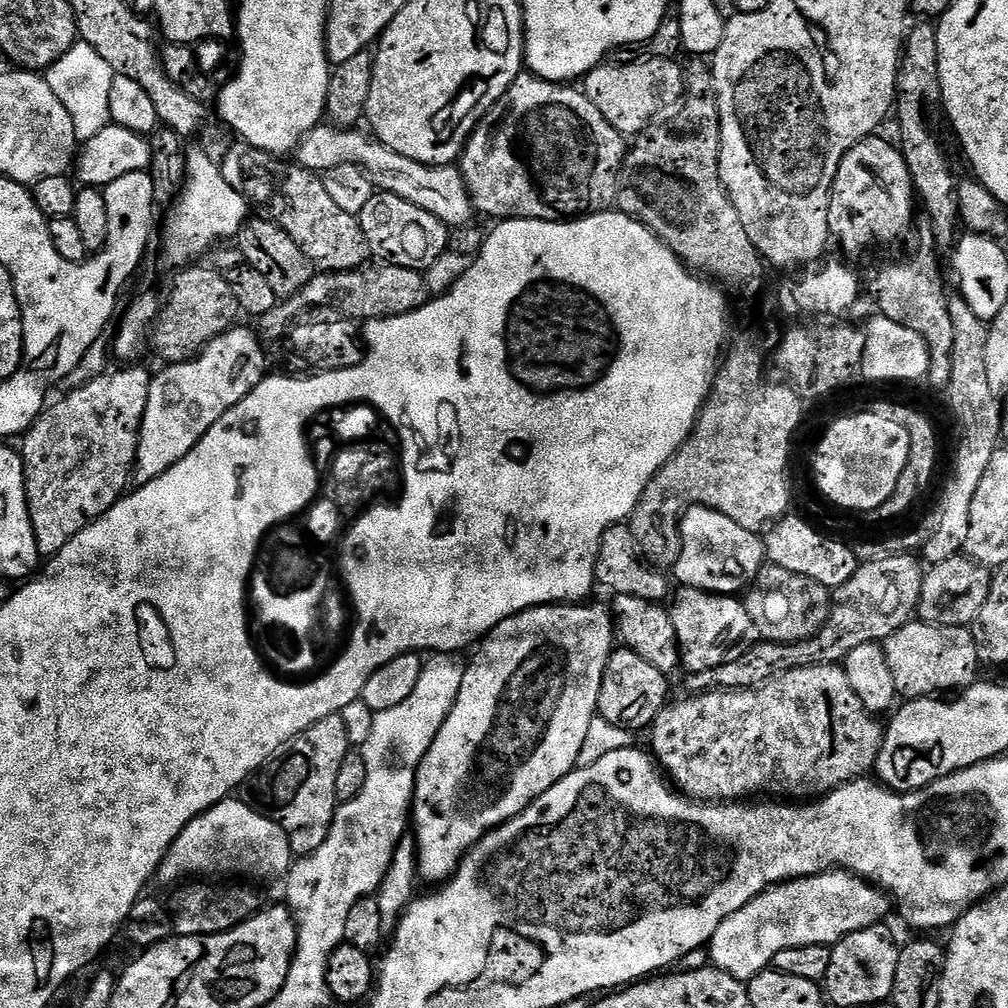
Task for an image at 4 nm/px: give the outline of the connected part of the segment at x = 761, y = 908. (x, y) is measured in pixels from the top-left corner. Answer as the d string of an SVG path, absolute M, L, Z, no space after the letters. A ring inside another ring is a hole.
M829 870L797 880L788 880L785 884L775 884L750 902L746 902L742 910L730 914L730 918L720 923L710 941L710 960L723 972L729 972L734 978L747 982L753 980L759 972L765 971L781 950L815 944L831 946L837 944L844 936L881 923L885 919L883 916L888 912L888 904L890 908L889 897L877 885L847 870Z

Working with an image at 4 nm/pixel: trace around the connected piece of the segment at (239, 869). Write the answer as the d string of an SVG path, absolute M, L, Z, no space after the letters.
M229 798L203 812L194 822L187 824L178 834L178 838L170 846L166 858L160 863L158 880L164 884L181 883L180 876L188 878L216 878L212 876L228 876L224 878L244 878L253 876L256 880L272 880L275 876L287 877L289 868L294 863L294 853L290 846L290 838L286 838L286 830L278 826L271 818L257 810L251 803L243 804L237 798Z

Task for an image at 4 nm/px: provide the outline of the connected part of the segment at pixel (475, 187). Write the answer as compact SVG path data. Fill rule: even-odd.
M521 74L518 78L514 78L514 82L502 94L502 98L498 98L498 102L494 102L491 108L481 115L480 123L468 135L468 140L464 143L458 167L468 187L472 207L477 213L485 212L488 216L497 216L495 219L500 222L505 220L555 220L560 222L565 218L583 218L603 212L615 201L616 175L620 173L620 163L624 160L625 151L626 137L618 130L614 130L614 126L610 126L606 118L602 118L602 110L598 110L598 106L594 106L594 102L590 102L590 98L586 98L586 94L579 87L569 86L564 82L544 80L540 76Z

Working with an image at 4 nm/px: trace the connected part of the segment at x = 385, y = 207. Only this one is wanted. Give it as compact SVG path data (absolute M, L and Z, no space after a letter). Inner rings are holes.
M373 191L370 202L366 202L366 206L362 206L358 219L362 226L362 234L366 234L366 242L370 246L373 257L385 264L426 270L442 253L448 251L449 225L434 218L434 214L430 214L430 210L422 210L422 206L414 206L414 202L406 202L406 198L398 198L398 194Z

